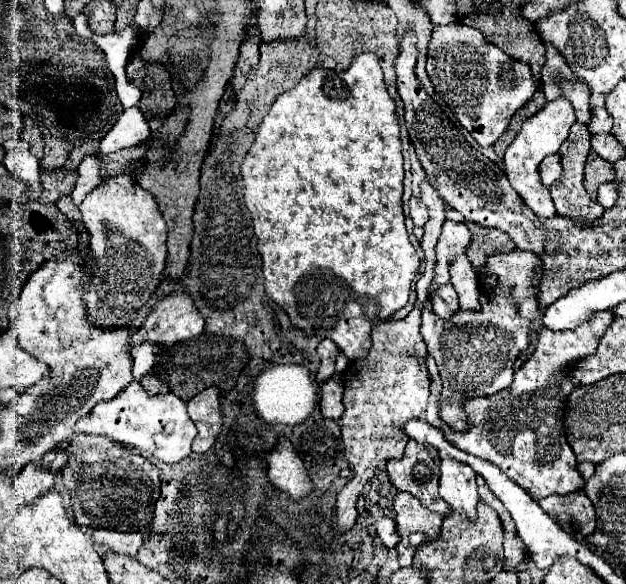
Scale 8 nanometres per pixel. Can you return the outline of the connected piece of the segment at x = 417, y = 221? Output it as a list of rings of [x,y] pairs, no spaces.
[[[411,196],[411,200],[409,200],[409,212],[411,212],[411,220],[413,220],[415,226],[423,226],[429,218],[425,204],[415,196]]]

